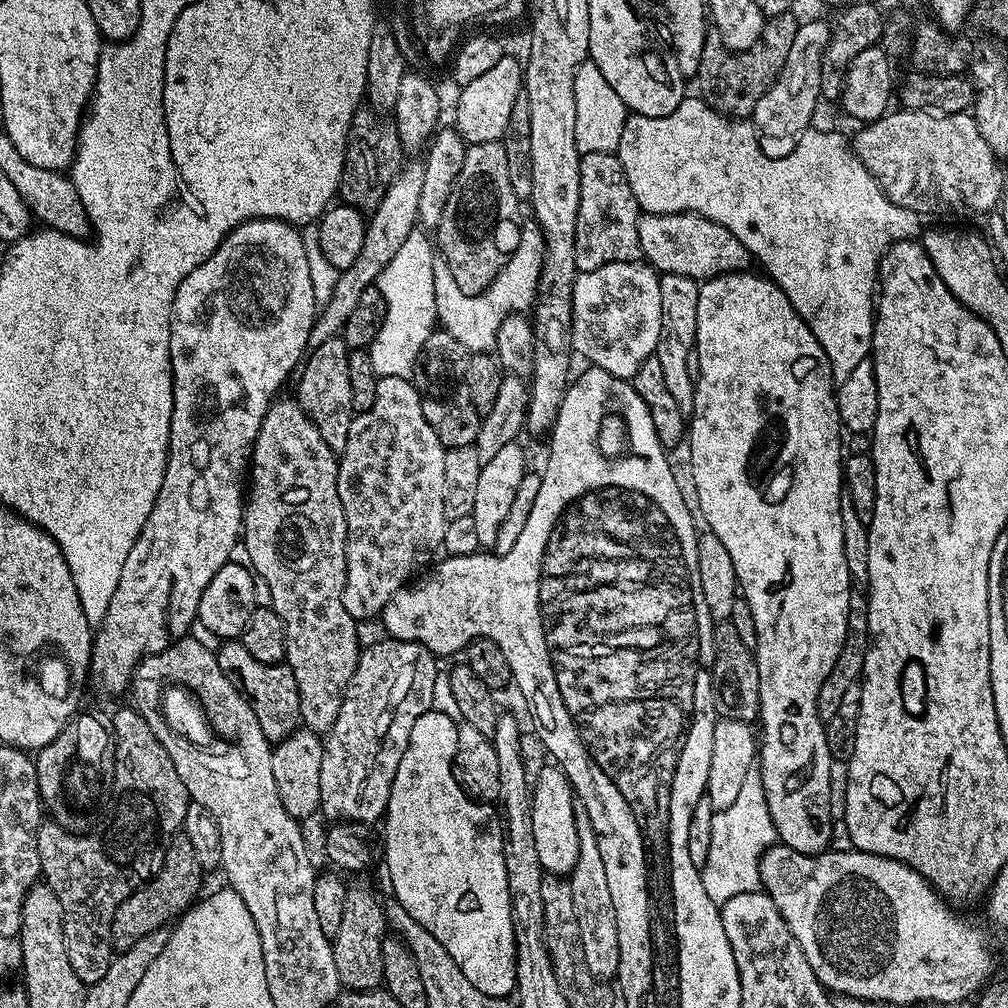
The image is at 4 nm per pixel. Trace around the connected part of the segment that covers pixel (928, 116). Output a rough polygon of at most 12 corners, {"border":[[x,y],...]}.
{"border":[[889,111],[854,151],[911,212],[984,212],[1004,172],[968,112]]}

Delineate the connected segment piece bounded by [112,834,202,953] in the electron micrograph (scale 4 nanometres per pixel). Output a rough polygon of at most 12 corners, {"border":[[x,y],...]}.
{"border":[[182,834],[162,866],[117,906],[113,949],[168,928],[201,895],[202,869]]}

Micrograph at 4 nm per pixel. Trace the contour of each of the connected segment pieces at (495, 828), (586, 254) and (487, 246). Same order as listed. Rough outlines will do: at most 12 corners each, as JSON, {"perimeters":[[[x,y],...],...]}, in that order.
{"perimeters":[[[429,710],[384,824],[392,896],[482,994],[511,997],[504,830]],[[615,152],[580,157],[577,273],[641,259]],[[503,143],[467,145],[434,229],[458,290],[492,285],[520,241]]]}

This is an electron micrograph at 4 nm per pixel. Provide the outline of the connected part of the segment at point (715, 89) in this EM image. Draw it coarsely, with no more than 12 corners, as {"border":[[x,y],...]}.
{"border":[[795,11],[767,17],[741,52],[706,46],[699,99],[724,116],[751,117],[794,34]]}

